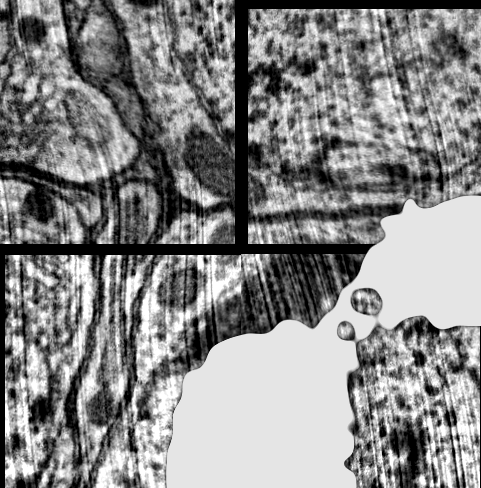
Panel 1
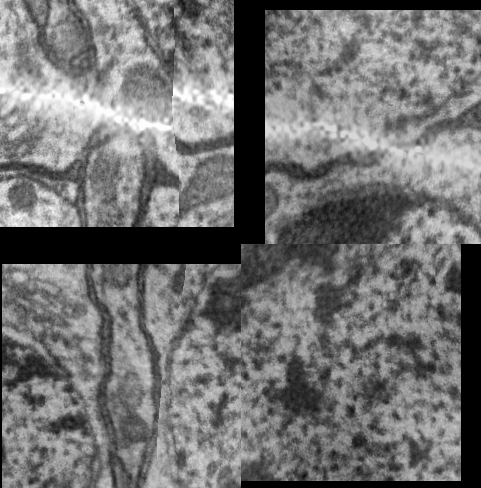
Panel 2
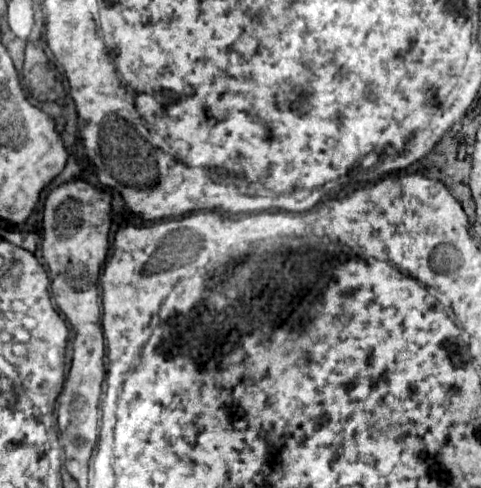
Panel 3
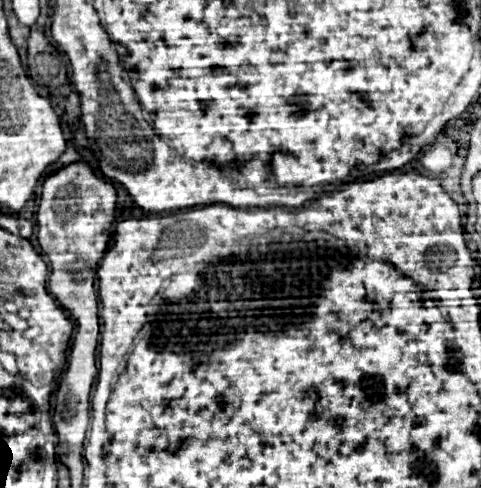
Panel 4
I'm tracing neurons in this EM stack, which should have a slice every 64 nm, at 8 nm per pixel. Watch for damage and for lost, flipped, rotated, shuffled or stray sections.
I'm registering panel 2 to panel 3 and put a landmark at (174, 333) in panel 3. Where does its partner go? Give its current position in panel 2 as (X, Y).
(219, 301)

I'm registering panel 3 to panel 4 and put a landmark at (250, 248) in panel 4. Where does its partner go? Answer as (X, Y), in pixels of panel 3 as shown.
(253, 252)

